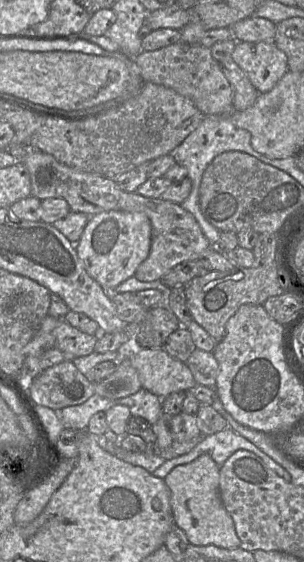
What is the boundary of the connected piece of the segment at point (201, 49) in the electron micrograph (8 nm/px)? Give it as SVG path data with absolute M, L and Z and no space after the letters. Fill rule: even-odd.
M179 41L157 50L142 51L133 58L137 74L141 75L144 82L152 82L173 89L189 98L205 116L227 115L233 109L232 87L219 63L213 58L210 48L201 44Z

